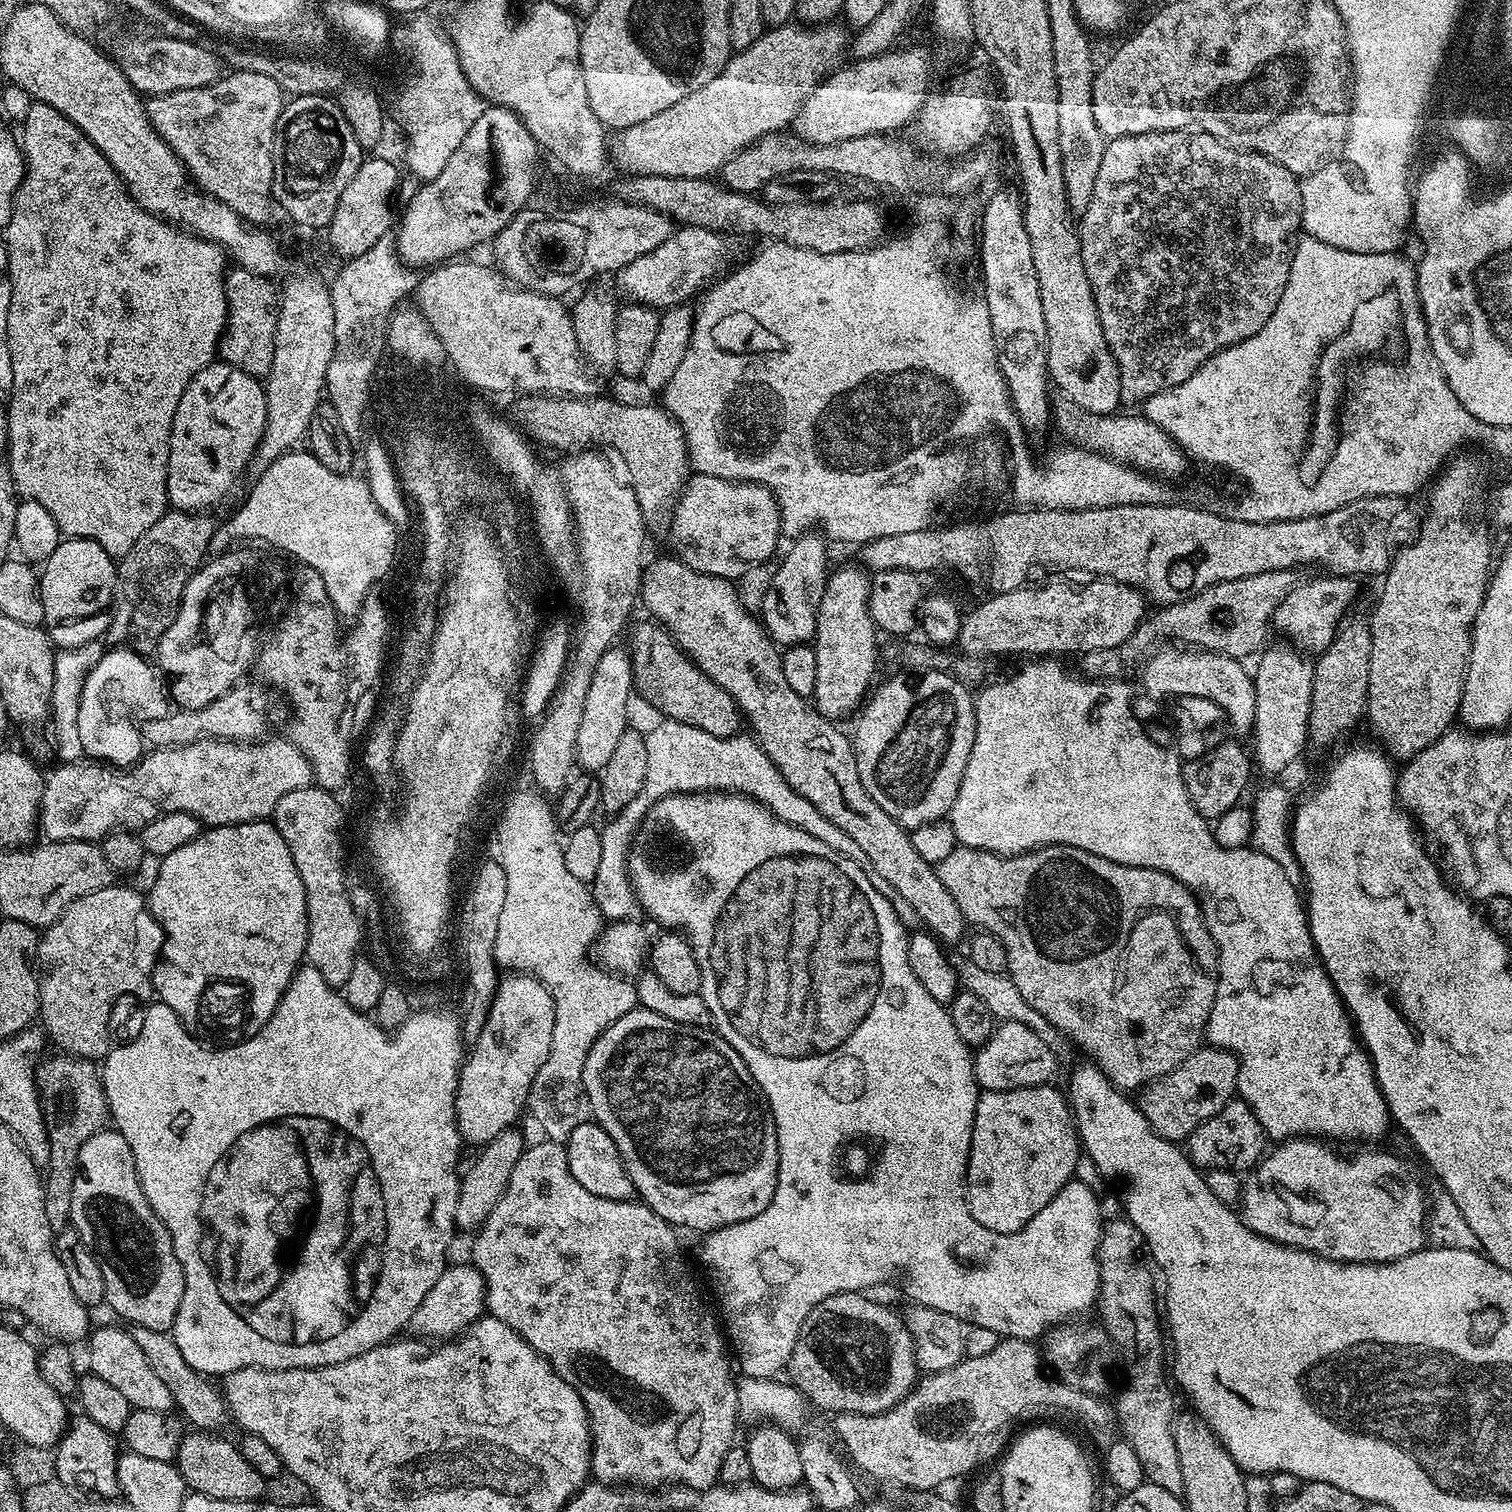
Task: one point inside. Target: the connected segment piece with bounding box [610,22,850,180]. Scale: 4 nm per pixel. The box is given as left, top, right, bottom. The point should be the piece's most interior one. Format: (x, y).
(760, 91)

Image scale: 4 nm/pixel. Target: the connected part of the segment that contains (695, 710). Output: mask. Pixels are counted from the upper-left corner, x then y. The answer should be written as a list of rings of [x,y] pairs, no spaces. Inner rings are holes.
[[[651,623],[642,625],[632,636],[630,655],[635,691],[641,692],[661,712],[661,717],[706,730],[706,734],[737,735],[742,728],[742,713],[734,698],[696,667],[659,623]]]

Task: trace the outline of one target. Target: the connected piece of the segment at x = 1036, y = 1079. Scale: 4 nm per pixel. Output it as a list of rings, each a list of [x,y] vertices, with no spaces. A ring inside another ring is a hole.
[[[1010,1021],[997,1023],[987,1042],[975,1049],[972,1065],[976,1082],[986,1092],[1005,1092],[1049,1083],[1056,1072],[1056,1056],[1052,1052],[1053,1045],[1038,1038],[1029,1026]]]

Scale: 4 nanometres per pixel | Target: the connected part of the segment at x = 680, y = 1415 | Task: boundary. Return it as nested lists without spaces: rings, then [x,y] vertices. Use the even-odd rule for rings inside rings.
[[[541,1139],[541,1144],[529,1143],[525,1147],[524,1153],[518,1158],[518,1162],[514,1166],[514,1174],[510,1174],[510,1182],[506,1186],[506,1190],[502,1194],[502,1198],[498,1198],[498,1206],[494,1206],[494,1210],[490,1210],[490,1214],[486,1218],[486,1222],[475,1233],[476,1241],[472,1244],[471,1263],[475,1264],[476,1269],[484,1275],[484,1286],[486,1289],[486,1308],[493,1316],[504,1320],[511,1326],[525,1342],[531,1346],[538,1355],[546,1358],[546,1362],[563,1380],[572,1387],[576,1393],[582,1398],[582,1402],[588,1411],[588,1422],[592,1429],[592,1467],[591,1475],[595,1477],[601,1484],[609,1486],[648,1486],[644,1484],[660,1484],[659,1486],[683,1486],[685,1488],[711,1488],[720,1479],[720,1471],[722,1470],[722,1458],[726,1458],[726,1450],[730,1450],[734,1446],[732,1440],[736,1436],[736,1420],[738,1421],[738,1394],[736,1386],[737,1377],[732,1377],[732,1368],[734,1372],[734,1364],[730,1359],[729,1349],[726,1347],[726,1336],[722,1331],[721,1321],[718,1319],[717,1313],[704,1305],[704,1300],[700,1297],[700,1288],[696,1285],[696,1280],[692,1277],[692,1272],[688,1269],[688,1264],[684,1261],[684,1252],[680,1249],[680,1240],[677,1229],[673,1225],[667,1224],[659,1214],[649,1208],[643,1202],[637,1202],[635,1199],[630,1200],[611,1200],[610,1198],[598,1198],[598,1194],[590,1194],[590,1190],[586,1190],[574,1178],[574,1174],[570,1174],[570,1162],[568,1161],[568,1149],[563,1143]]]

